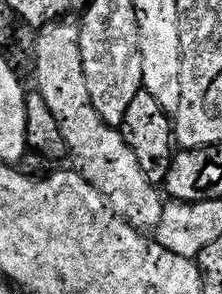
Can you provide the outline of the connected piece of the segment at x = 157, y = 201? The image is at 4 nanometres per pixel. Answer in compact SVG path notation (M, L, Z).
M57 19L39 29L33 73L38 82L37 91L62 128L69 159L76 173L82 175L104 196L111 209L136 230L154 230L161 222L165 201L157 185L148 180L139 167L138 158L126 145L123 133L106 125L94 108L82 69L80 25L75 19Z

